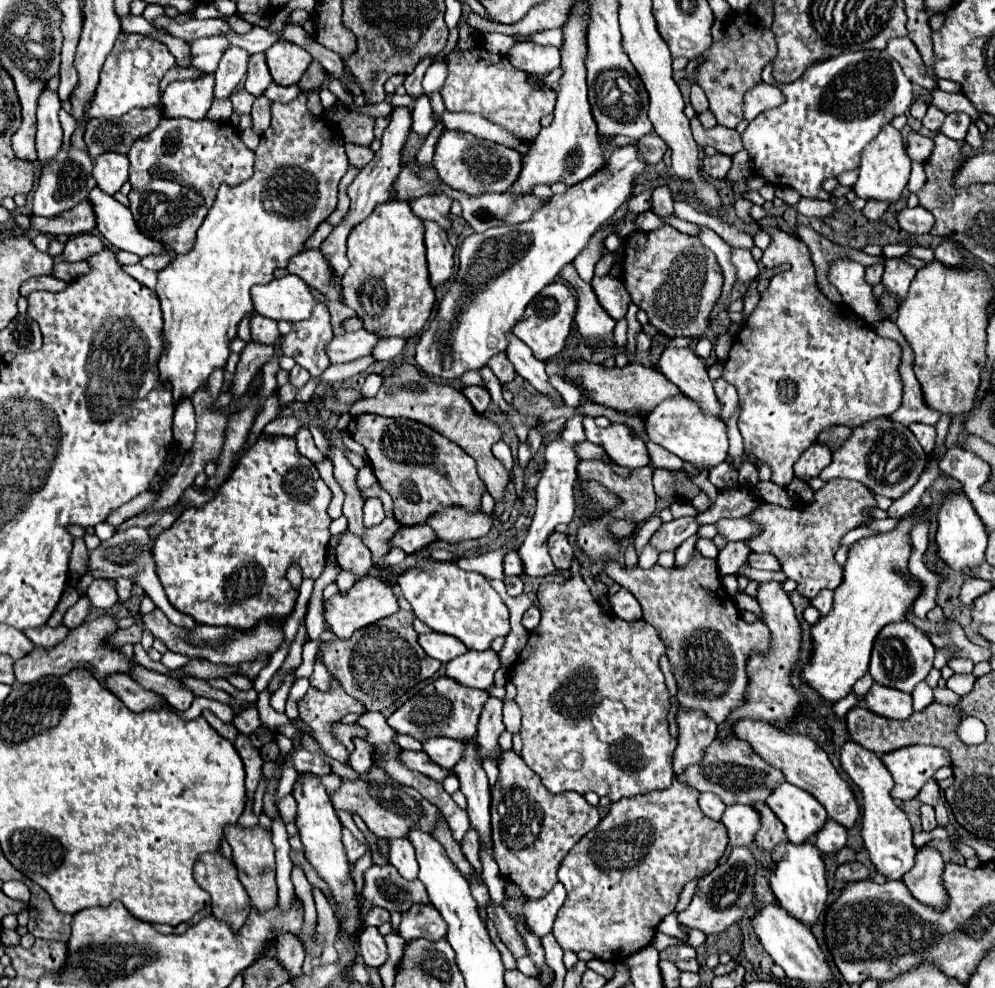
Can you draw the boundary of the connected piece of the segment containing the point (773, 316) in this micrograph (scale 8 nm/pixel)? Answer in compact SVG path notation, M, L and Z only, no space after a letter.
M776 229L768 248L782 248L783 260L791 267L770 279L760 303L734 339L722 377L738 389L742 407L738 427L746 453L754 453L760 463L768 463L772 481L780 487L788 487L794 477L794 461L816 441L816 435L820 435L824 427L834 427L836 423L858 427L880 415L892 415L892 411L900 407L904 387L898 371L902 349L896 341L878 337L874 329L846 305L826 299L818 289L808 247L800 239Z

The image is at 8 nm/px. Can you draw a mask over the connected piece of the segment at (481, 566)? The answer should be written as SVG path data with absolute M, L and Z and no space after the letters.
M508 539L502 547L498 549L492 549L492 551L486 551L486 553L480 553L478 557L472 557L472 559L460 559L458 565L466 571L478 571L482 573L484 577L488 579L500 579L504 581L504 569L500 567L502 563L502 557L508 553L508 551L514 551L518 549L518 543L516 539Z

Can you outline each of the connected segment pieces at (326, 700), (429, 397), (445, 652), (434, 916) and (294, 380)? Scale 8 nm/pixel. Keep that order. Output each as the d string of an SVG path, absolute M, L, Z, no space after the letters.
M332 677L332 689L320 691L316 687L310 687L304 699L298 703L300 719L310 725L314 731L314 739L320 743L320 747L340 763L348 761L348 753L344 745L330 733L330 723L340 721L348 713L366 713L364 703L350 699L350 695L340 687L340 681Z
M402 363L392 377L384 379L384 385L380 387L378 395L372 399L362 399L350 407L350 415L362 415L362 413L376 413L382 417L406 417L414 419L420 423L428 423L434 427L440 435L452 439L468 455L472 455L478 463L480 477L490 489L490 495L494 497L494 503L504 503L506 487L510 483L510 473L508 469L492 455L492 445L502 441L502 431L500 427L490 421L486 415L480 415L474 411L474 407L468 403L468 399L462 395L462 391L448 387L448 385L438 385L432 379L426 379L424 375L418 373L418 369L410 363Z
M430 631L426 635L420 635L418 641L420 641L420 647L430 657L434 657L434 659L438 659L442 663L448 663L454 657L464 655L468 651L468 647L464 647L464 643L460 643L460 639L448 637L444 633L436 633L436 631Z
M416 903L408 913L402 913L402 923L398 927L406 941L424 937L428 941L438 941L448 933L448 923L440 919L440 911L432 903Z
M294 367L294 369L290 371L290 379L288 379L288 381L290 381L292 387L298 387L298 389L300 389L300 387L304 387L304 383L306 383L308 379L310 379L308 371L304 371L302 367Z

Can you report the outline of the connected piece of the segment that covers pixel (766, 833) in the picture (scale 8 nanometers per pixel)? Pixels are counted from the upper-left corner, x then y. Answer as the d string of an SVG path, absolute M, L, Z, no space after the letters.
M756 803L754 805L760 813L762 819L762 829L756 833L756 845L762 851L772 851L772 847L776 847L776 843L784 843L786 835L784 835L784 825L780 823L780 819L776 819L776 815L768 809L768 805L764 803Z

